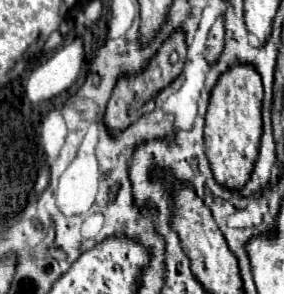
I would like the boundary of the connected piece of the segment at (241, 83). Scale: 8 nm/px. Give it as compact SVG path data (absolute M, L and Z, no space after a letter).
M238 62L238 66L230 66L222 78L214 84L210 94L210 106L206 112L204 140L206 140L206 156L210 160L214 178L228 186L230 190L240 190L252 172L254 160L258 156L258 144L262 136L262 80L250 62Z

